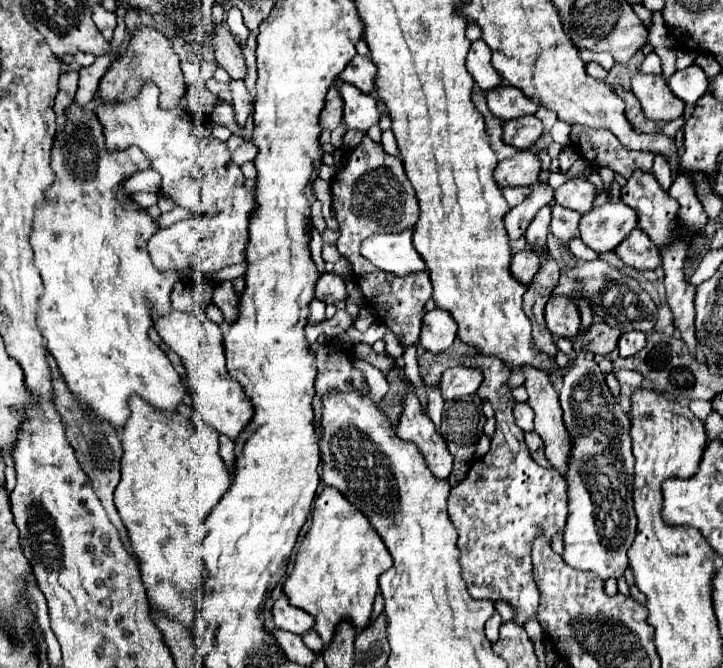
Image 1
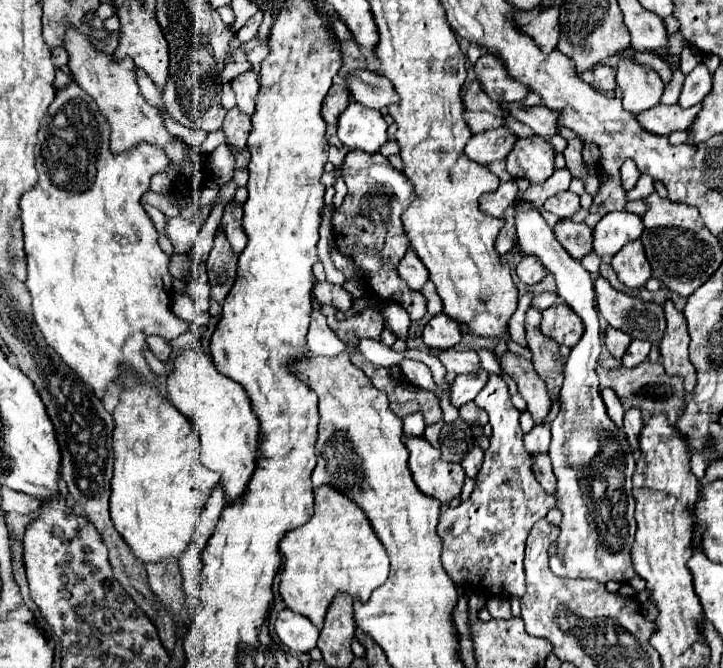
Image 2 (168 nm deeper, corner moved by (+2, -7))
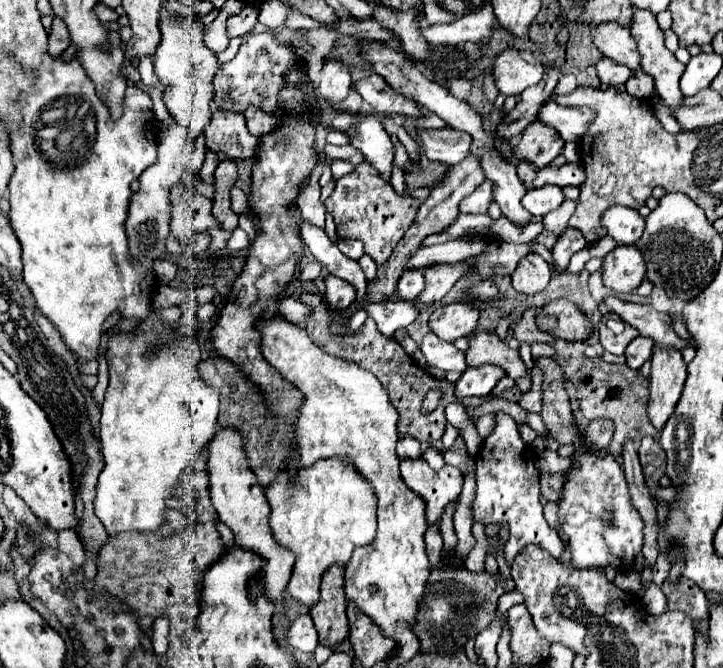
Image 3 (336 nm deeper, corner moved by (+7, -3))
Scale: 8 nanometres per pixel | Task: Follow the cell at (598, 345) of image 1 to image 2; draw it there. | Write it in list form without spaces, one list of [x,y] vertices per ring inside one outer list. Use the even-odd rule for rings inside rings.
[[[607,328],[607,330],[605,330],[605,346],[607,346],[607,350],[609,350],[615,358],[621,358],[621,356],[625,354],[629,342],[631,342],[631,338],[629,338],[625,332],[615,330],[615,328]]]

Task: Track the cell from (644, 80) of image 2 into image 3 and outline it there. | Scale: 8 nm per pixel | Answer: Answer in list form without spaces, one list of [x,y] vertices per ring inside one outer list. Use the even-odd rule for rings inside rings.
[[[602,22],[590,30],[594,46],[608,58],[624,64],[632,70],[640,68],[640,56],[636,52],[636,42],[632,40],[630,28],[616,22]]]

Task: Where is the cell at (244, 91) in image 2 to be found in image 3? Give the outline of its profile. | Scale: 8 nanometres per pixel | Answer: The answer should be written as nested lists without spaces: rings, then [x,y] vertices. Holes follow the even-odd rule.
[[[252,108],[252,112],[244,112],[246,118],[246,128],[250,134],[262,138],[270,132],[274,132],[276,128],[280,128],[278,120],[274,116],[264,116],[264,112],[256,112],[256,108]]]

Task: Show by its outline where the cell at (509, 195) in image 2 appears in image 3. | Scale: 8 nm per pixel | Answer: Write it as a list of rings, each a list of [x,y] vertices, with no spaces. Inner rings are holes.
[[[482,182],[470,196],[460,202],[462,214],[486,214],[488,204],[492,202],[492,184]]]

